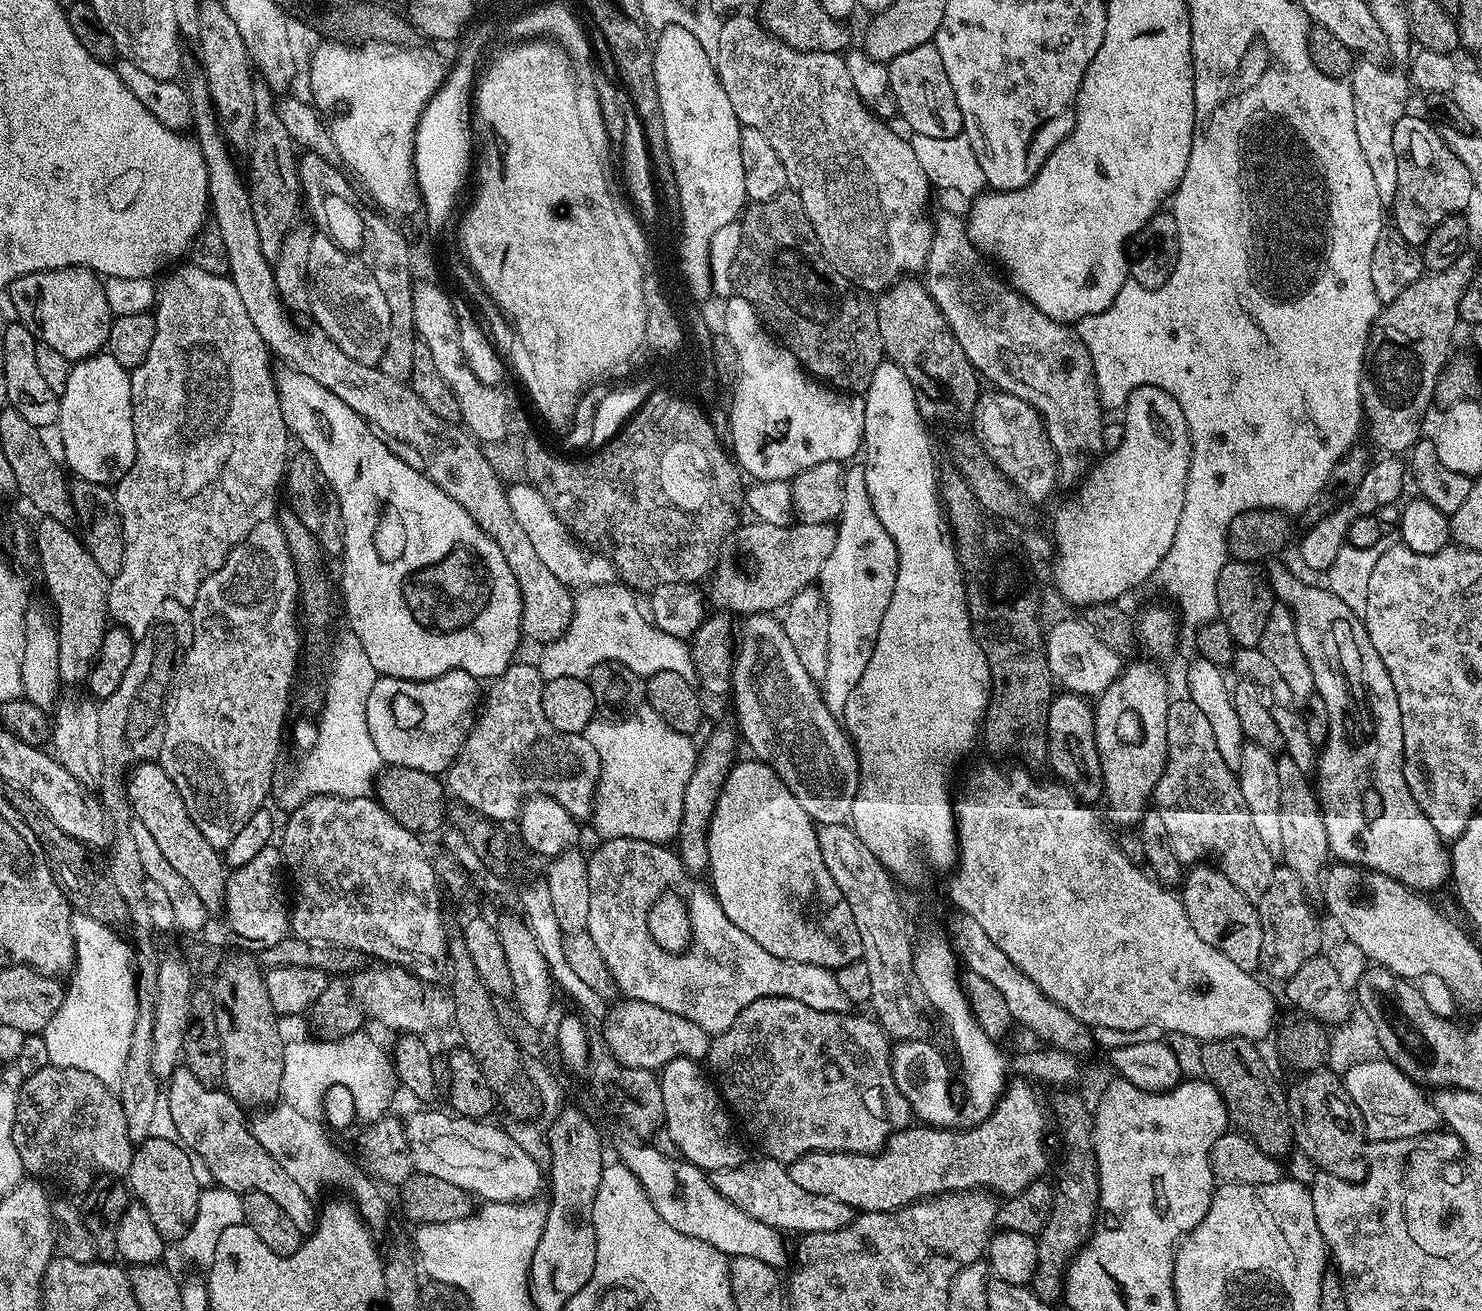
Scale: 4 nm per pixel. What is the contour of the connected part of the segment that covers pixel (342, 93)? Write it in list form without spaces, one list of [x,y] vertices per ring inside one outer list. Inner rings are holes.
[[[328,38],[317,46],[306,68],[308,84],[312,87],[311,99],[317,109],[325,110],[344,103],[344,113],[330,120],[340,164],[357,181],[360,179],[364,183],[365,190],[372,195],[379,209],[396,216],[412,216],[421,211],[420,187],[416,181],[416,127],[446,75],[446,64],[440,61],[439,54],[420,47],[399,48],[393,44],[371,42],[349,44]]]

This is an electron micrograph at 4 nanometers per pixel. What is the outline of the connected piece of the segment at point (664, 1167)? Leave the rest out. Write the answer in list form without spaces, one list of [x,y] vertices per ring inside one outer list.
[[[631,1139],[621,1146],[619,1163],[625,1164],[636,1175],[650,1202],[654,1202],[654,1210],[658,1210],[666,1226],[674,1226],[678,1234],[686,1234],[714,1246],[729,1258],[762,1258],[762,1262],[774,1266],[777,1270],[783,1269],[787,1260],[789,1263],[790,1248],[789,1245],[788,1248],[784,1245],[786,1236],[779,1228],[760,1222],[758,1218],[746,1214],[741,1208],[722,1198],[722,1194],[718,1194],[711,1179],[698,1165],[683,1158],[671,1160],[656,1148],[643,1148],[639,1139]]]

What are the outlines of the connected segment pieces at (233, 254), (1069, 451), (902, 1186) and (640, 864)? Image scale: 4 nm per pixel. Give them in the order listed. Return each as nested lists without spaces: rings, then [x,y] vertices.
[[[197,78],[190,84],[190,95],[194,139],[202,150],[208,171],[210,216],[215,228],[220,231],[222,239],[226,242],[226,252],[230,254],[228,273],[234,286],[238,286],[238,294],[246,306],[246,314],[250,314],[250,322],[254,322],[254,330],[262,334],[262,342],[266,342],[266,346],[275,357],[281,356],[284,359],[281,361],[287,367],[294,368],[302,374],[310,374],[310,378],[314,378],[314,382],[319,382],[321,386],[326,386],[330,394],[338,394],[338,398],[342,398],[342,402],[346,402],[350,410],[354,410],[365,422],[371,424],[377,433],[383,434],[387,439],[398,439],[399,442],[406,443],[422,456],[424,475],[430,477],[434,486],[438,486],[438,490],[446,490],[446,494],[450,494],[450,498],[454,498],[454,502],[458,502],[458,506],[462,506],[462,510],[466,510],[466,514],[470,514],[470,518],[474,518],[474,522],[478,522],[478,526],[482,526],[482,530],[490,534],[490,538],[494,538],[498,550],[502,550],[503,556],[506,557],[506,566],[510,566],[514,578],[518,578],[518,590],[522,594],[524,607],[523,635],[527,639],[529,636],[530,639],[537,640],[537,645],[540,646],[553,644],[568,629],[572,621],[576,605],[573,593],[569,585],[554,578],[552,571],[538,558],[534,546],[530,546],[530,538],[526,538],[522,526],[518,526],[518,518],[514,518],[514,510],[510,510],[506,484],[483,456],[481,445],[459,423],[438,418],[438,414],[434,414],[434,410],[430,410],[430,406],[426,406],[426,402],[422,402],[422,398],[418,398],[418,394],[414,394],[412,387],[405,381],[390,378],[390,374],[383,372],[379,366],[354,362],[354,358],[343,352],[320,327],[303,328],[302,325],[292,321],[295,319],[285,308],[278,292],[276,278],[272,273],[273,261],[268,260],[266,254],[262,254],[262,245],[258,242],[258,222],[254,222],[252,194],[246,183],[245,173],[243,171],[240,173],[240,168],[232,157],[233,149],[216,123],[216,112],[212,108],[212,99],[208,97],[207,81]]]
[[[952,212],[935,217],[930,254],[922,273],[930,298],[934,298],[938,310],[942,310],[954,338],[958,338],[958,346],[962,346],[966,358],[970,358],[977,373],[987,383],[989,380],[993,389],[1014,394],[1014,398],[1022,398],[1022,402],[1034,406],[1034,410],[1044,420],[1048,441],[1056,452],[1059,483],[1075,485],[1104,452],[1102,432],[1106,409],[1096,389],[1090,354],[1071,327],[1042,314],[1042,310],[1038,310],[1038,306],[1017,292],[1003,275],[995,276],[991,263],[984,263],[988,262],[976,249],[968,233],[967,223],[961,217],[959,220]]]
[[[1013,1079],[1005,1087],[1004,1095],[996,1103],[993,1112],[973,1128],[953,1130],[935,1126],[909,1126],[893,1134],[878,1152],[807,1152],[802,1154],[802,1158],[787,1165],[788,1173],[790,1178],[794,1178],[796,1185],[802,1186],[802,1190],[810,1190],[810,1194],[823,1194],[824,1197],[834,1198],[838,1202],[846,1202],[846,1206],[850,1206],[857,1213],[893,1212],[929,1196],[942,1196],[945,1192],[987,1190],[1004,1198],[1017,1196],[1035,1180],[1041,1179],[1045,1175],[1043,1172],[1048,1168],[1044,1131],[1048,1128],[1048,1120],[1050,1124],[1050,1116],[1046,1111],[1046,1104],[1040,1101],[1039,1094],[1028,1084],[1032,1085],[1027,1079]]]
[[[614,838],[613,840],[604,840],[593,850],[592,856],[587,857],[588,877],[590,878],[590,918],[588,919],[587,934],[590,938],[594,938],[594,946],[598,946],[598,950],[602,950],[602,958],[606,958],[606,966],[612,975],[612,981],[616,983],[617,989],[630,1000],[641,1000],[647,1004],[658,1006],[662,1010],[670,1010],[670,1014],[678,1014],[682,1018],[686,1018],[690,1022],[694,1022],[698,1026],[702,1026],[702,1030],[706,1030],[710,1034],[719,1034],[724,1032],[734,1022],[734,1018],[738,1018],[738,1014],[742,1014],[742,1010],[746,1010],[746,1006],[750,1006],[750,1002],[758,1002],[758,998],[770,998],[771,996],[785,996],[786,998],[794,998],[794,1002],[803,1002],[805,1006],[810,1006],[813,1010],[826,1010],[827,1012],[847,1012],[850,1003],[846,994],[842,992],[842,986],[838,986],[838,978],[835,971],[830,968],[823,968],[817,964],[803,964],[802,962],[794,962],[793,960],[783,960],[777,956],[770,955],[766,950],[762,950],[762,946],[758,946],[758,942],[754,942],[754,938],[750,938],[750,934],[742,934],[742,930],[738,930],[738,926],[734,926],[734,922],[730,922],[730,918],[726,918],[726,914],[722,910],[722,906],[718,906],[716,896],[712,893],[711,887],[696,884],[689,890],[686,895],[686,903],[688,906],[688,916],[692,920],[692,943],[690,950],[682,952],[667,952],[662,946],[658,946],[658,942],[654,942],[654,938],[650,934],[650,926],[648,925],[648,915],[654,906],[654,902],[665,895],[675,884],[680,884],[686,877],[686,869],[681,862],[679,855],[675,851],[671,852],[671,847],[663,844],[655,844],[654,842],[646,842],[638,838]]]

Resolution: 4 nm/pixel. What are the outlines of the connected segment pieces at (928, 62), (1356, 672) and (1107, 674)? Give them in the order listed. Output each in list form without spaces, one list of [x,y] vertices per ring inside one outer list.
[[[936,43],[923,44],[914,50],[906,50],[906,54],[898,54],[898,58],[887,61],[890,74],[890,90],[896,103],[899,119],[904,119],[913,129],[915,135],[931,138],[954,138],[964,131],[962,110],[958,110],[958,98],[954,98],[954,86],[950,86],[950,77],[946,74],[946,66],[942,66],[942,54],[938,54]]]
[[[1276,562],[1269,563],[1269,568],[1266,568],[1266,575],[1268,577],[1269,584],[1272,585],[1273,597],[1279,603],[1287,604],[1289,610],[1292,612],[1292,617],[1296,623],[1296,633],[1298,634],[1298,644],[1302,646],[1302,654],[1306,654],[1306,662],[1310,662],[1310,674],[1314,674],[1314,686],[1316,687],[1315,695],[1322,698],[1322,702],[1326,702],[1326,714],[1328,715],[1328,737],[1326,742],[1319,749],[1318,759],[1316,762],[1316,770],[1314,773],[1314,787],[1316,789],[1316,795],[1320,798],[1320,813],[1324,816],[1324,821],[1326,822],[1326,838],[1328,839],[1328,851],[1333,857],[1341,864],[1357,864],[1360,868],[1369,868],[1375,872],[1381,872],[1386,874],[1390,878],[1394,878],[1398,882],[1402,882],[1408,888],[1411,888],[1421,894],[1432,894],[1435,888],[1440,888],[1445,883],[1446,885],[1450,880],[1450,873],[1452,870],[1452,857],[1450,855],[1449,849],[1446,847],[1445,841],[1441,840],[1438,830],[1434,830],[1434,826],[1430,826],[1430,818],[1426,818],[1426,814],[1421,808],[1414,802],[1414,798],[1410,794],[1410,788],[1406,786],[1406,776],[1404,774],[1404,747],[1402,746],[1402,714],[1398,710],[1398,694],[1394,694],[1394,682],[1390,682],[1390,674],[1386,674],[1386,666],[1382,666],[1382,658],[1378,658],[1378,650],[1374,650],[1374,642],[1370,642],[1370,634],[1364,629],[1364,622],[1361,617],[1354,614],[1354,610],[1350,610],[1350,606],[1346,606],[1346,602],[1342,602],[1342,598],[1338,598],[1338,594],[1334,594],[1331,587],[1324,586],[1324,588],[1319,588],[1316,584],[1303,584],[1290,569],[1284,564],[1274,564]]]
[[[1076,618],[1076,620],[1060,620],[1051,629],[1046,632],[1046,639],[1044,642],[1044,649],[1048,655],[1048,665],[1052,671],[1052,679],[1057,685],[1061,684],[1061,689],[1069,692],[1075,692],[1078,696],[1085,698],[1099,697],[1101,692],[1111,686],[1117,678],[1120,677],[1122,671],[1121,653],[1110,650],[1110,646],[1106,646],[1106,642],[1102,642],[1098,638],[1098,634],[1094,634],[1094,630],[1090,630],[1090,626],[1083,618]]]

